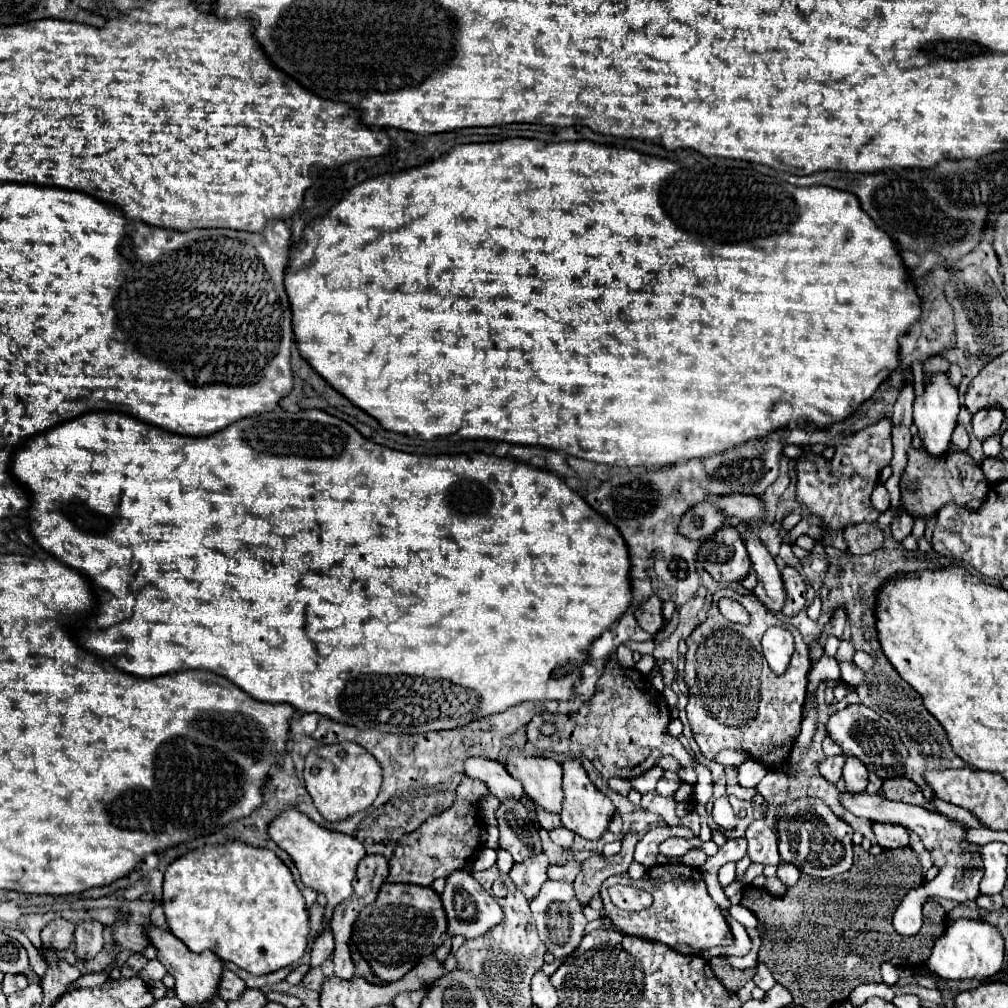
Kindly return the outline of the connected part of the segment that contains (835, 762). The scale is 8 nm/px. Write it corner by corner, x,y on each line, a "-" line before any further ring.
836,755
836,757
826,757
818,763
818,771
820,775
830,781
836,783
842,777
842,767
844,767
844,755

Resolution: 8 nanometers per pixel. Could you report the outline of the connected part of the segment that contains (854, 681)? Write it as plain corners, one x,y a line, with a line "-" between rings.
840,661
840,679
852,687
856,687
862,679
864,679
864,673
850,661

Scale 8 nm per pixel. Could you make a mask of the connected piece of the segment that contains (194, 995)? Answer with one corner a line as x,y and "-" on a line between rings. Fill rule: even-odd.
146,925
144,927
146,937
150,945
158,951
158,961
166,967
168,973
174,977
174,991
176,997
186,1003
186,1005
202,1005
208,999
216,997
216,987
222,975
222,961
218,955
212,955
212,951
202,951
202,953
192,953
188,947
184,947
172,933
156,927
156,925

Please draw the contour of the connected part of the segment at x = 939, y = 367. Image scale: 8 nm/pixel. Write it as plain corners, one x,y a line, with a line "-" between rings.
933,356
923,363
924,376
928,378
934,372
948,372
950,363
939,356

